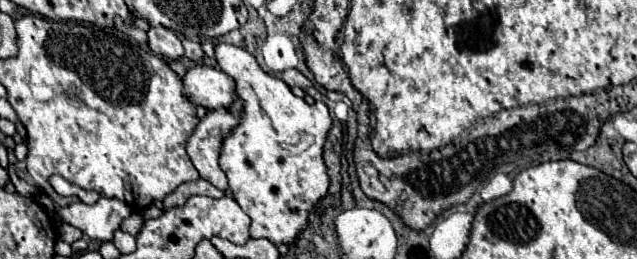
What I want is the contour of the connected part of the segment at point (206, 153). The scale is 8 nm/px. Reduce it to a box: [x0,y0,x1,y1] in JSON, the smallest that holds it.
[186,110,238,190]

